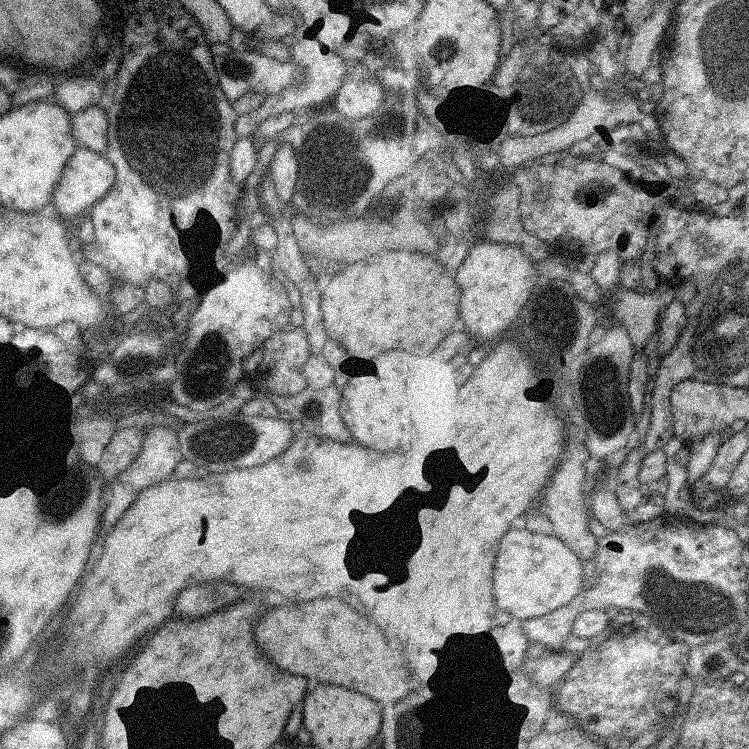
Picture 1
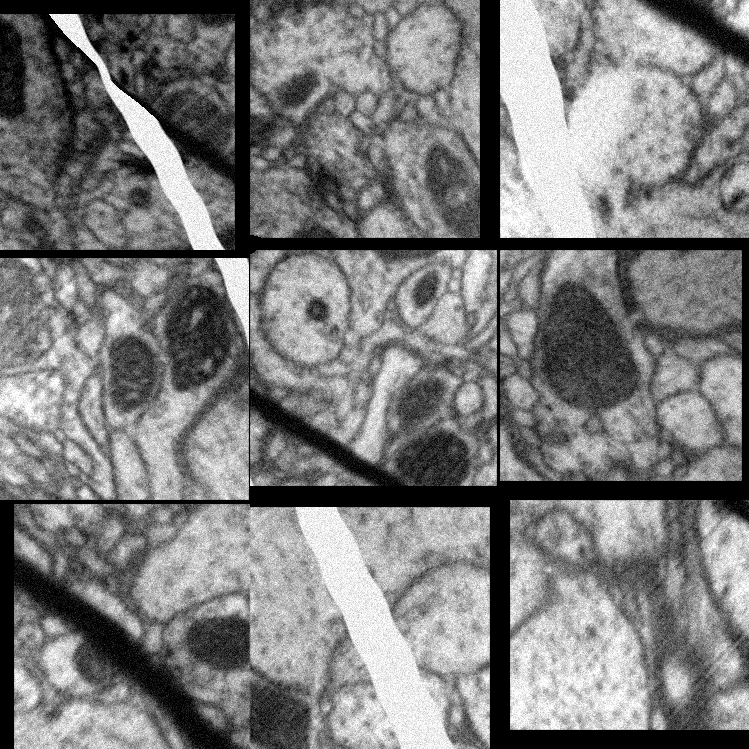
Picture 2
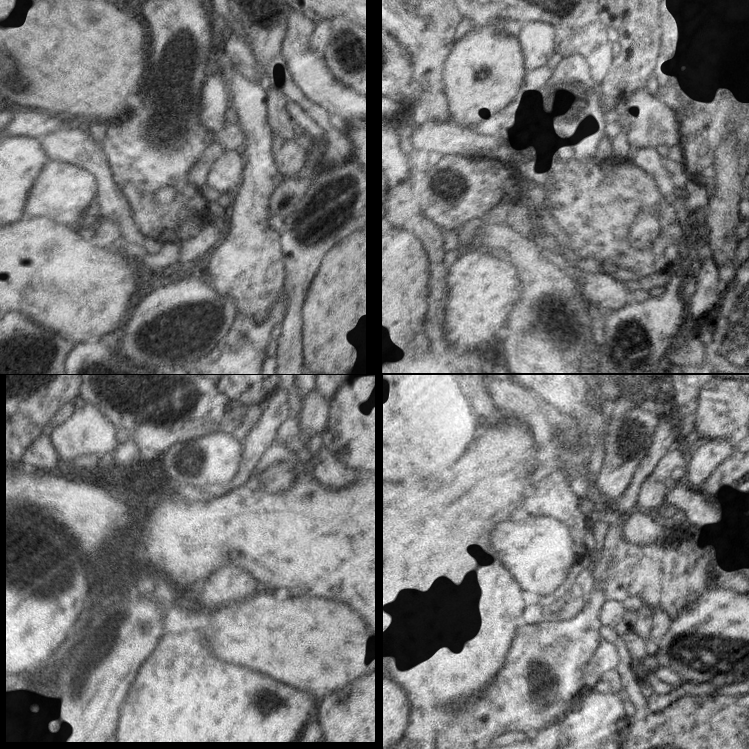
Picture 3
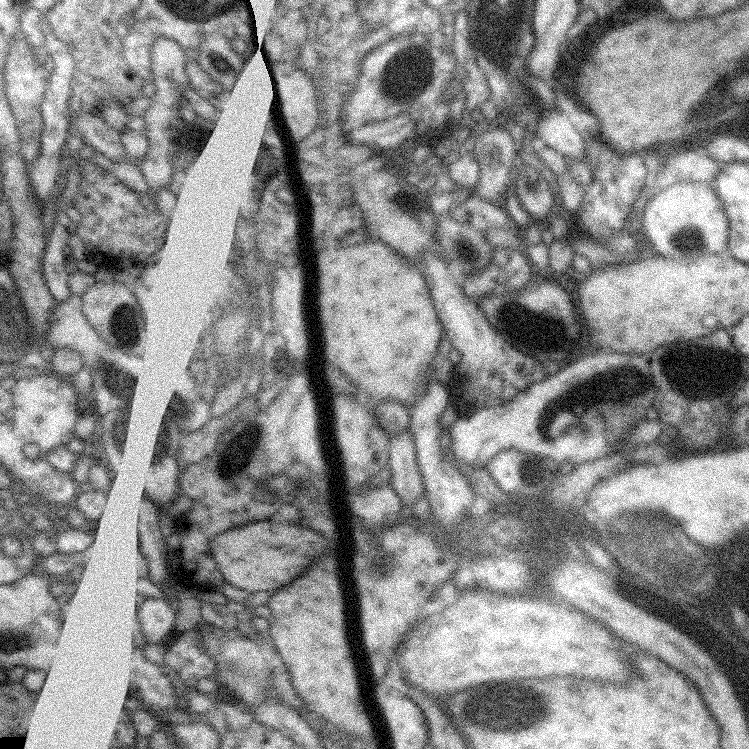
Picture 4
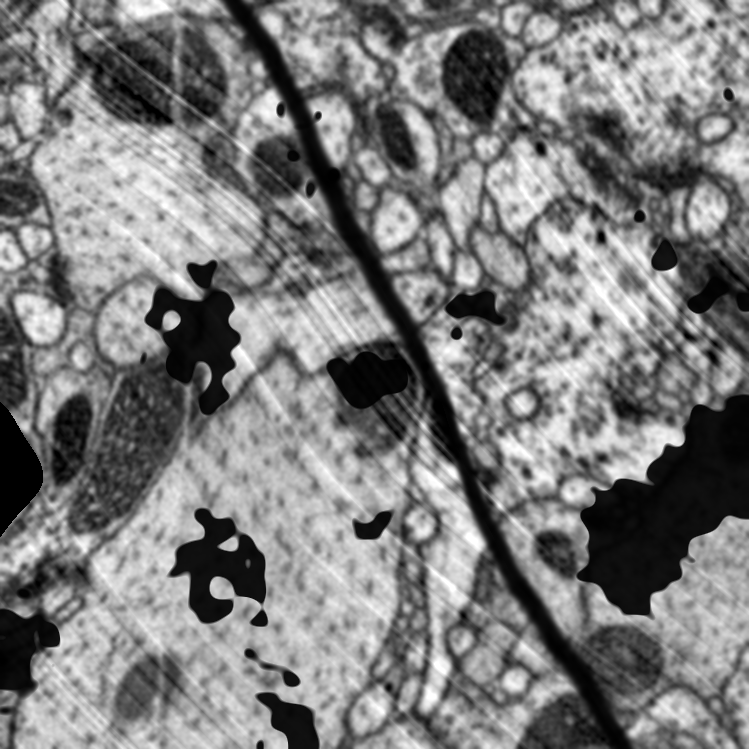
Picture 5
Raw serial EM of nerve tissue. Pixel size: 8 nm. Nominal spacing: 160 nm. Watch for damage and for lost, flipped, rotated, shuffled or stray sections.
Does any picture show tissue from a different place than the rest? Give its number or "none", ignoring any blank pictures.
5

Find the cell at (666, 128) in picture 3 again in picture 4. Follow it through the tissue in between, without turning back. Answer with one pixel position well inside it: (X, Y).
(102, 140)

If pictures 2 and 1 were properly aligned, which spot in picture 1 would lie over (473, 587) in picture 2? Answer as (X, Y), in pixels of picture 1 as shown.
(289, 608)

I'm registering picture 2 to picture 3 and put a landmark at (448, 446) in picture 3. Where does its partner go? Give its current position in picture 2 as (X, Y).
(582, 161)

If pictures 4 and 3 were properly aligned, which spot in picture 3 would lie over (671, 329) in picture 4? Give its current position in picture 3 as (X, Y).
(59, 310)

